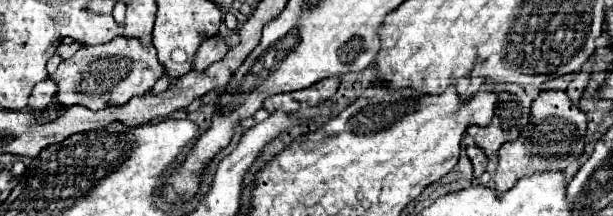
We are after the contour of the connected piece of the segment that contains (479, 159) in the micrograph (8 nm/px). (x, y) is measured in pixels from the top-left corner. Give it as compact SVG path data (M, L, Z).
M468 143L466 151L468 151L468 157L470 157L472 165L474 165L474 177L480 177L486 171L486 165L488 165L490 157L476 143Z

